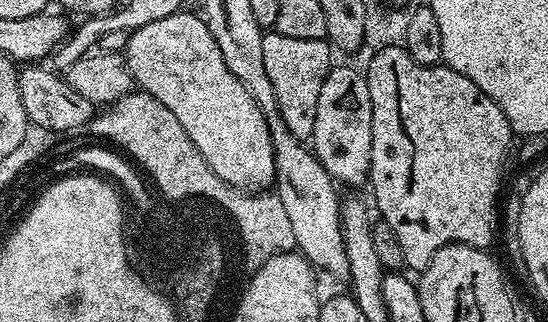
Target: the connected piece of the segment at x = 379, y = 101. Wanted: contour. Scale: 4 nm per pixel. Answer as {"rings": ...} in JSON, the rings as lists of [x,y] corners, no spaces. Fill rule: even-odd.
{"rings":[[[401,45],[375,49],[370,54],[370,63],[364,67],[364,75],[368,84],[369,95],[372,104],[372,148],[370,171],[368,175],[368,185],[374,189],[374,202],[378,205],[378,210],[382,213],[381,221],[400,240],[400,252],[404,252],[404,260],[409,269],[421,272],[426,269],[426,265],[440,252],[440,248],[451,246],[454,242],[459,242],[465,246],[476,246],[479,248],[490,248],[494,242],[494,234],[500,230],[500,194],[498,198],[498,185],[504,182],[504,177],[500,174],[500,166],[507,161],[506,145],[512,139],[512,127],[506,119],[506,111],[502,110],[468,76],[460,76],[452,67],[445,64],[436,66],[425,66],[416,64],[412,56]]]}

